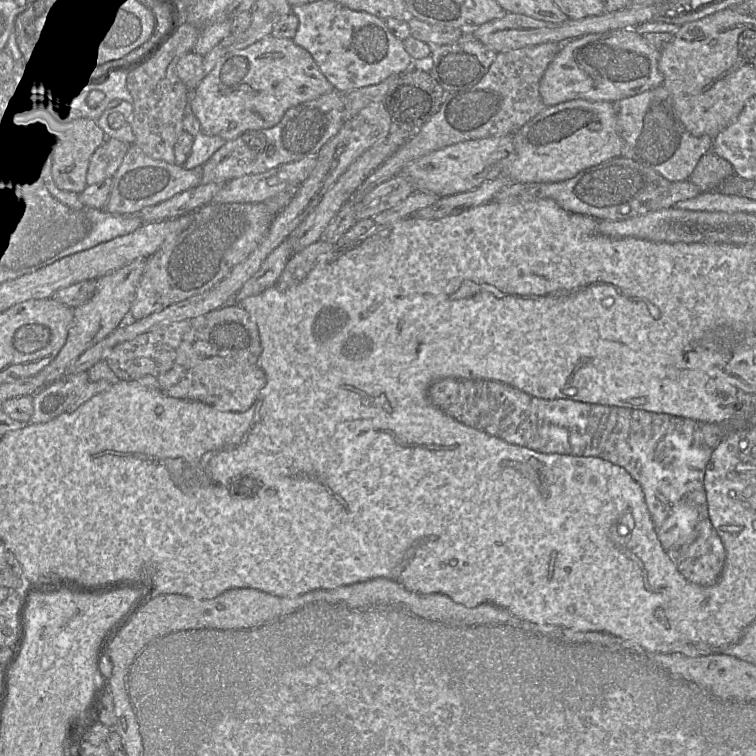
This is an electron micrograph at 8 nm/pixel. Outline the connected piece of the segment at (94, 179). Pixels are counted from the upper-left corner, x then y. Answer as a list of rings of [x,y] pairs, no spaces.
[[[107,138],[93,152],[86,173],[86,187],[112,178],[123,161],[130,145],[115,138]]]

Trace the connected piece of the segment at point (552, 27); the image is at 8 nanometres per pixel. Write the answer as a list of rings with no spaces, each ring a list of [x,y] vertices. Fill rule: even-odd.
[[[660,5],[630,7],[628,9],[591,16],[581,20],[567,20],[561,24],[553,24],[523,14],[506,12],[503,17],[488,21],[477,28],[473,35],[485,46],[496,53],[543,44],[557,42],[562,44],[571,39],[589,34],[604,33],[615,30],[635,28],[643,23],[655,21]]]

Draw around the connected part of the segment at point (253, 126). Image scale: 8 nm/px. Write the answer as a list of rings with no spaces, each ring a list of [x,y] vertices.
[[[270,34],[246,48],[233,50],[221,57],[210,73],[195,88],[194,97],[190,101],[190,107],[192,113],[200,123],[201,132],[207,135],[220,136],[225,141],[229,141],[238,138],[247,131],[271,128],[281,121],[288,109],[306,101],[315,100],[322,95],[330,93],[334,89],[334,86],[322,74],[312,55],[306,49],[297,45],[293,39],[275,38]]]

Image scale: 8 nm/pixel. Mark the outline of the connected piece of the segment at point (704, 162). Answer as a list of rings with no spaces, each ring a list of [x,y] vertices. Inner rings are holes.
[[[712,151],[705,154],[693,170],[690,180],[701,192],[713,191],[734,174],[731,164]]]

